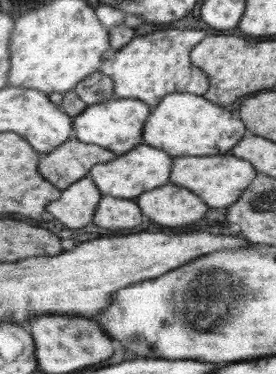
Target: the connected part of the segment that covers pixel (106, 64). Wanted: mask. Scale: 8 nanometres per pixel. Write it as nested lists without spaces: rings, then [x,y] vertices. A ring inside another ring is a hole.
[[[167,29],[136,37],[112,56],[104,59],[101,73],[114,81],[114,98],[144,100],[155,109],[169,94],[193,93],[203,96],[209,89],[207,75],[189,61],[191,49],[207,35],[201,29]]]

